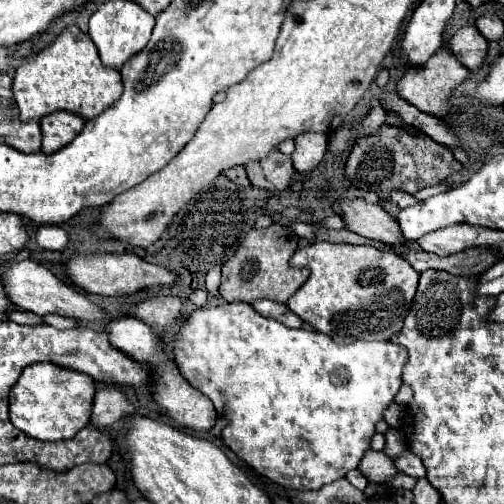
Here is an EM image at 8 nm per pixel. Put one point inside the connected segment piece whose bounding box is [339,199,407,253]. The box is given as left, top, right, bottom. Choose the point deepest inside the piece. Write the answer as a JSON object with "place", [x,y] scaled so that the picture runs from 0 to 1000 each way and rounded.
{"place":[738,438]}

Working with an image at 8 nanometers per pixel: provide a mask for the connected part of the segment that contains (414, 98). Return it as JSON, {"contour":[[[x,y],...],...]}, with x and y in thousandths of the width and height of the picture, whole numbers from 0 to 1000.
{"contour":[[[871,97],[839,133],[812,133],[804,137],[800,157],[792,157],[788,165],[788,181],[792,188],[812,200],[815,208],[823,208],[831,220],[863,228],[863,232],[887,232],[887,228],[903,228],[903,212],[891,204],[899,177],[907,177],[919,161],[927,161],[935,149],[931,137],[923,137],[923,129],[915,129],[899,105]]]}

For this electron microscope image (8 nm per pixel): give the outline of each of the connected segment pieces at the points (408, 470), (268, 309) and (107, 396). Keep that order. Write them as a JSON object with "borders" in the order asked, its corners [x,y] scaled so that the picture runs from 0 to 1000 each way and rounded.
{"borders":[[[[808,891],[796,907],[784,911],[784,923],[788,923],[788,931],[792,931],[796,938],[804,938],[804,942],[812,942],[812,946],[823,946],[823,950],[839,950],[839,946],[847,942],[835,911],[831,911],[823,899],[815,899],[812,891]]],[[[514,593],[502,601],[502,609],[522,625],[522,629],[538,629],[569,649],[597,649],[601,645],[601,633],[589,629],[581,617],[573,617],[569,605],[562,601],[550,601],[550,597],[538,597],[538,593]]],[[[212,764],[192,776],[188,800],[185,800],[185,823],[181,843],[188,847],[212,847],[228,835],[236,835],[248,823],[260,823],[268,808],[252,796],[244,776],[228,764]]]]}

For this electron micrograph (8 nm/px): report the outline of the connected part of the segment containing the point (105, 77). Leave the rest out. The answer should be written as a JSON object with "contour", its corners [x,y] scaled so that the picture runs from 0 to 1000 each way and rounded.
{"contour":[[[133,54],[109,85],[58,113],[26,153],[26,188],[42,240],[81,240],[81,232],[109,220],[137,220],[177,240],[224,208],[240,185],[244,165],[236,141],[200,125],[185,81],[177,81],[177,69],[153,54]]]}

